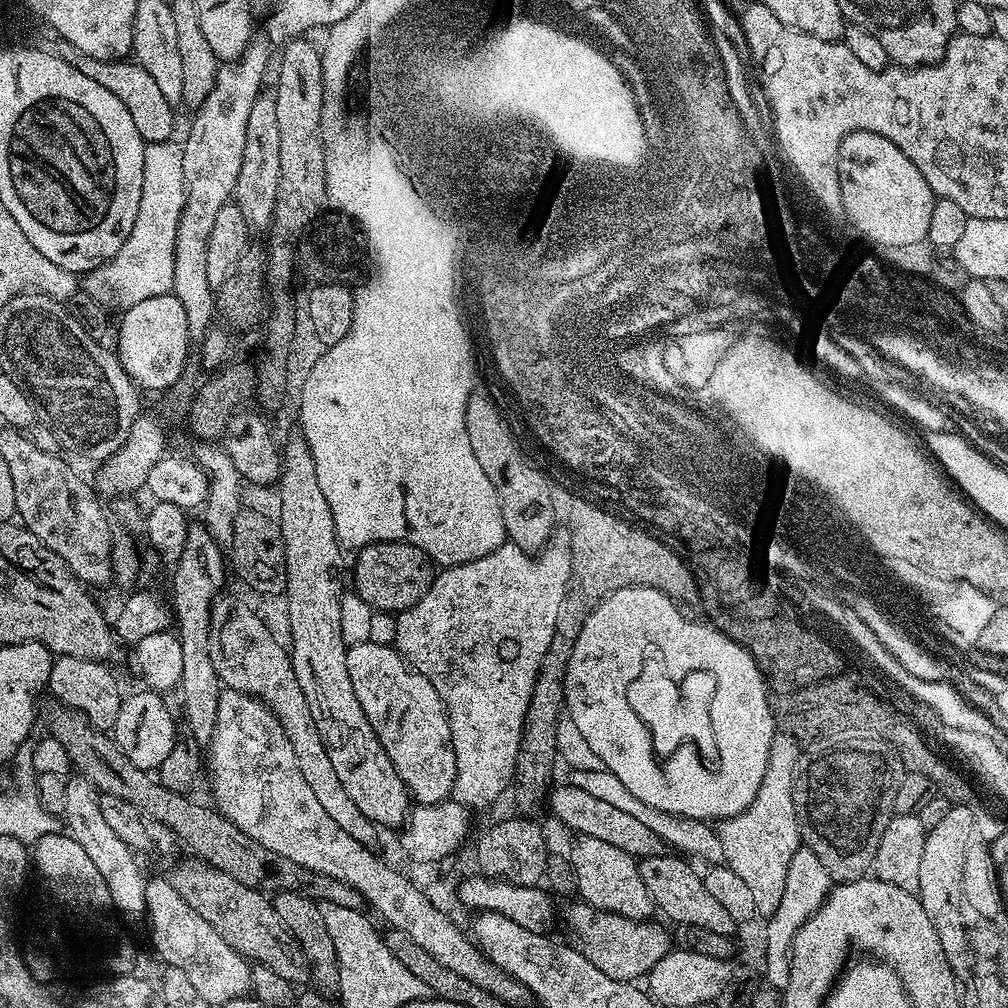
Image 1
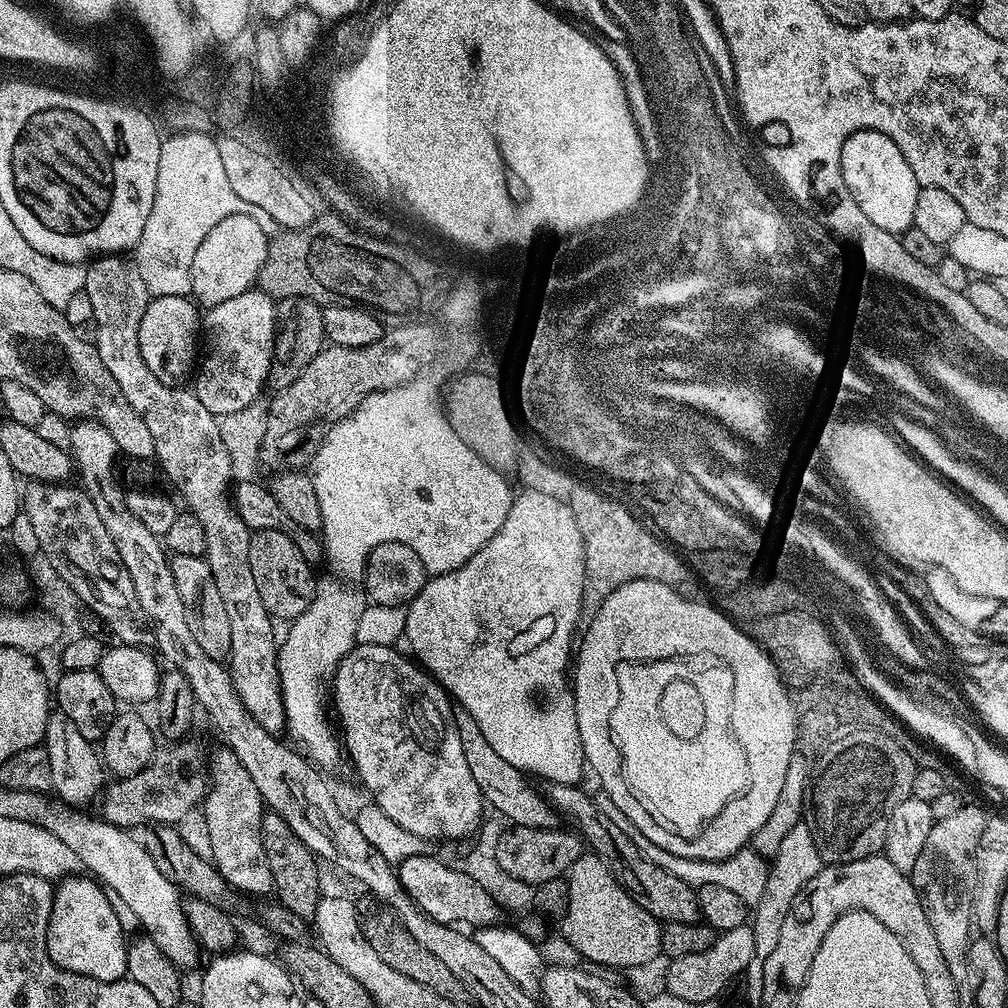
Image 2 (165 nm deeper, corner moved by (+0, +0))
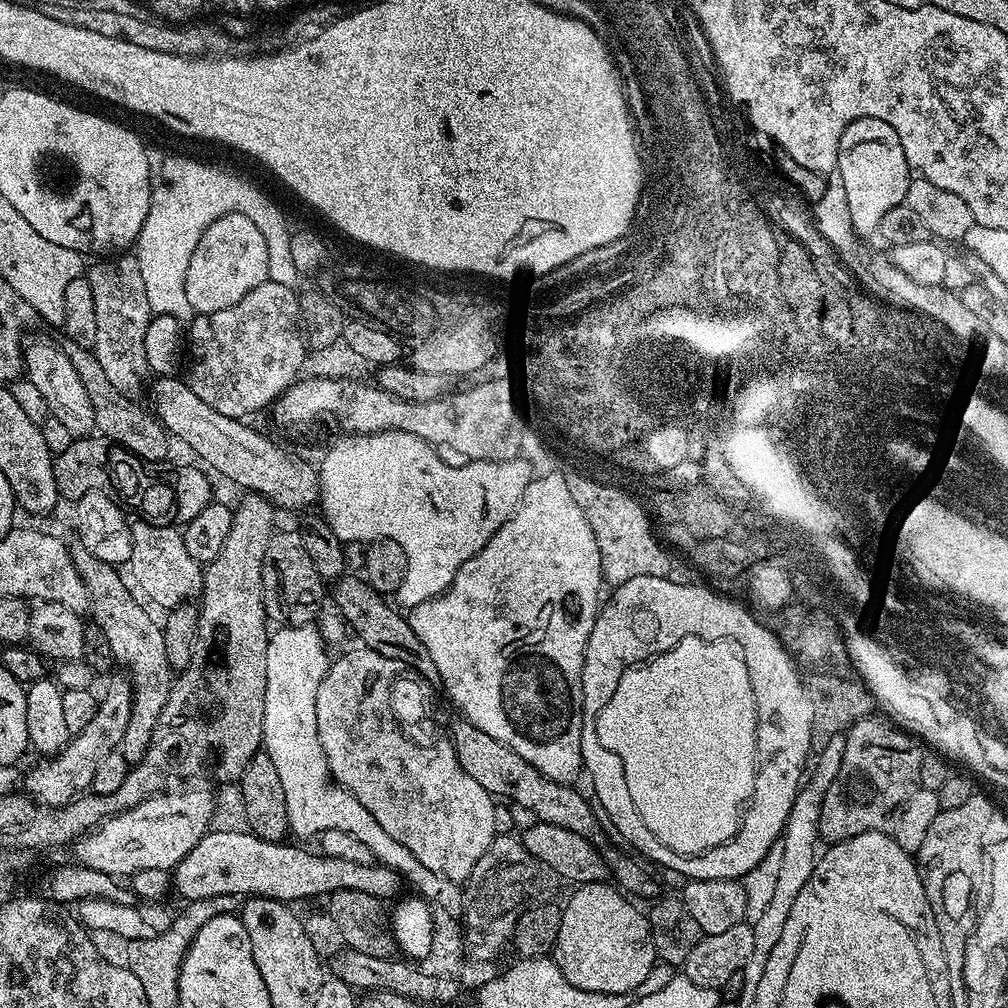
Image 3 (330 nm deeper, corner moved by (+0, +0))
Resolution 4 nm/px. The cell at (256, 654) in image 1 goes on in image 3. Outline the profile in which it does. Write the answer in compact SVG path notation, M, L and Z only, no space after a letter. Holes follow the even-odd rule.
M139 518L133 521L130 524L133 552L127 563L127 567L132 568L131 583L137 589L140 587L163 610L176 608L181 602L195 601L204 591L204 573L201 564L186 551L181 529L176 526L153 528Z

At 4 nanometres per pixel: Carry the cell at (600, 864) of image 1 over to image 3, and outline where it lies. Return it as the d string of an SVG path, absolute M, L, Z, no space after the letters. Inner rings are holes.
M586 883L575 890L561 909L558 938L552 951L552 959L559 966L563 977L578 989L592 993L635 993L658 962L647 915L628 902L628 898L611 883Z

